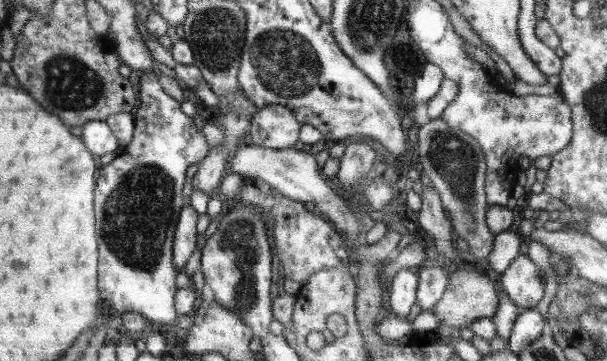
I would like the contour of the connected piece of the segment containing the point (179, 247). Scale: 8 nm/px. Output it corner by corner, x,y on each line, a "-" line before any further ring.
186,204
181,210
175,230
175,244
173,244
173,260
177,268
185,266
185,262
191,258
195,252
195,242
197,242
197,220
199,214
193,210
190,204

